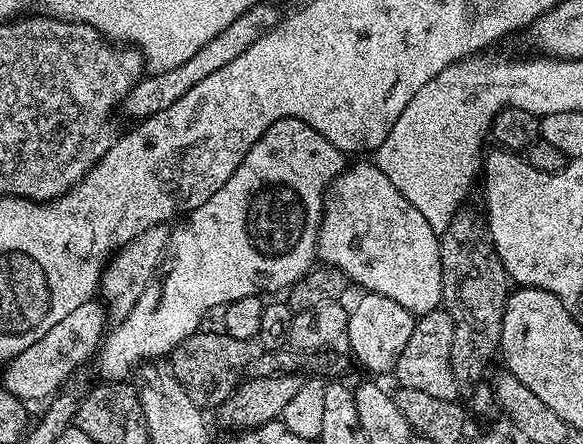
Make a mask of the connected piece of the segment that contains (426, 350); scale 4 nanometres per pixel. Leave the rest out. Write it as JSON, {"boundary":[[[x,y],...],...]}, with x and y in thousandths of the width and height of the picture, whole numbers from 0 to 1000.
{"boundary":[[[762,694],[715,709],[707,757],[700,757],[700,775],[693,775],[693,793],[686,793],[672,842],[683,849],[684,872],[714,874],[732,892],[770,905],[787,894],[789,872],[775,838],[775,712]]]}

